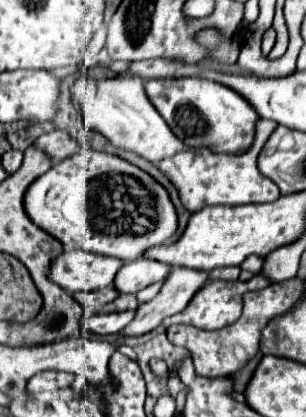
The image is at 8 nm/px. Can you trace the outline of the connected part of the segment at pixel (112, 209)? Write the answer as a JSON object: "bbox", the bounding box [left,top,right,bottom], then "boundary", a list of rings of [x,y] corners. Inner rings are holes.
{"bbox":[25,147,177,261],"boundary":[[[83,147],[73,157],[53,165],[47,173],[37,177],[25,193],[25,209],[35,225],[41,225],[49,235],[57,237],[65,247],[75,247],[99,255],[111,255],[123,261],[135,261],[155,245],[165,243],[177,231],[177,211],[169,199],[167,189],[155,181],[147,171],[137,165],[121,159],[119,155],[95,151]],[[137,225],[139,233],[131,233],[131,227]]]}

